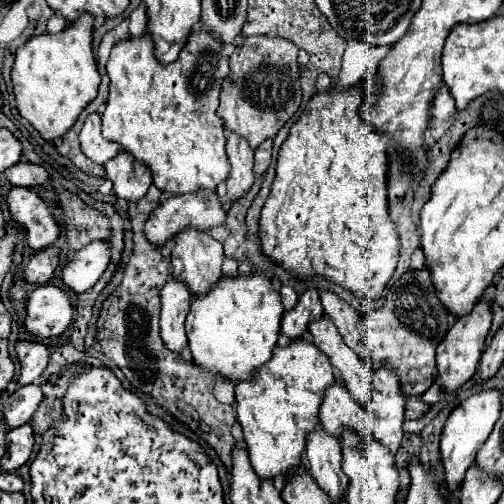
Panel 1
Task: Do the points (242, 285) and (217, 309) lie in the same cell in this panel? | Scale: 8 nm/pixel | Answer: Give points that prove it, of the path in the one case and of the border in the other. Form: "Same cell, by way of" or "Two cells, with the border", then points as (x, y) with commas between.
Same cell, by way of (226, 294)

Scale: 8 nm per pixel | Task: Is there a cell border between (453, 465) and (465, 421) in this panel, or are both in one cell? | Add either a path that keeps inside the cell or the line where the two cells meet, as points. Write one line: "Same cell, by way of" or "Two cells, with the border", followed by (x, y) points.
Same cell, by way of (463, 444)

